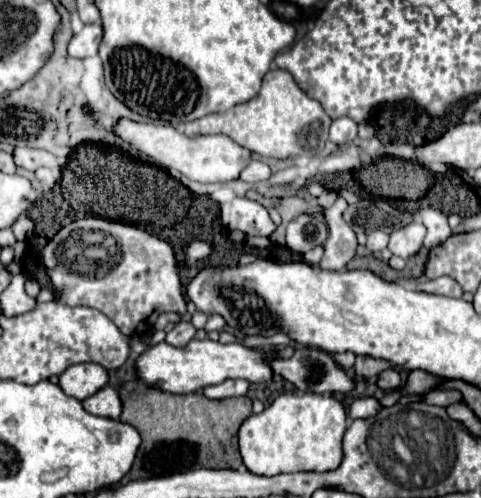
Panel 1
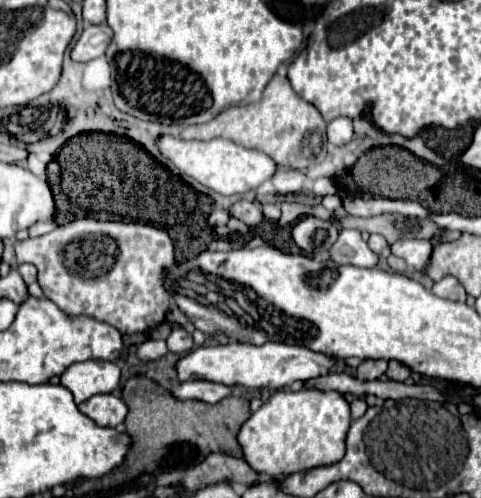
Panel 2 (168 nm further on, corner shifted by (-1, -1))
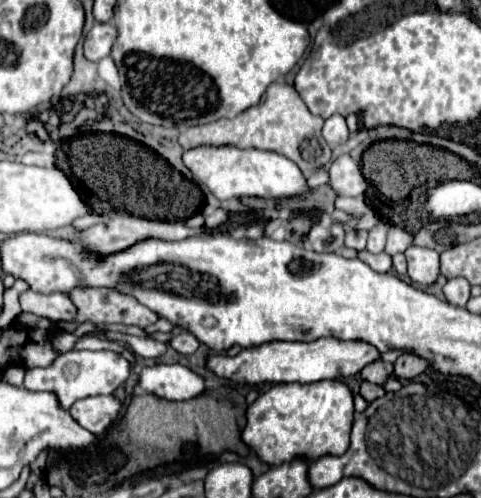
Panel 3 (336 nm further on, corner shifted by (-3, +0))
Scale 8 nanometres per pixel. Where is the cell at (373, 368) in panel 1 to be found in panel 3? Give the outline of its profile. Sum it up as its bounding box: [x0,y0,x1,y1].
[361,360,393,384]

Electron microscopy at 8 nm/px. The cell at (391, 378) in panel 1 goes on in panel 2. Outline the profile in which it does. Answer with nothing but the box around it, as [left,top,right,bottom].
[387,361,411,381]

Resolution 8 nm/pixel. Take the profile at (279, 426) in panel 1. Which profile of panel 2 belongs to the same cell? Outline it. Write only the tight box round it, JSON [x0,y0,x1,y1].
[239,389,351,477]

